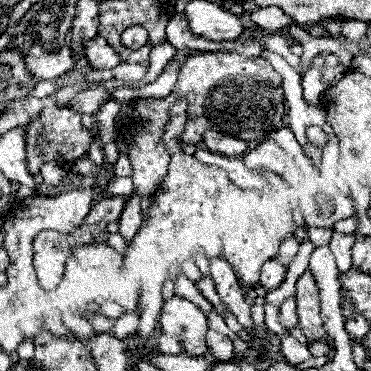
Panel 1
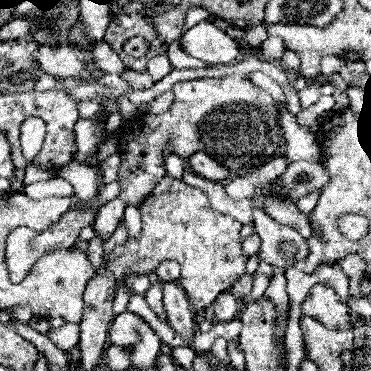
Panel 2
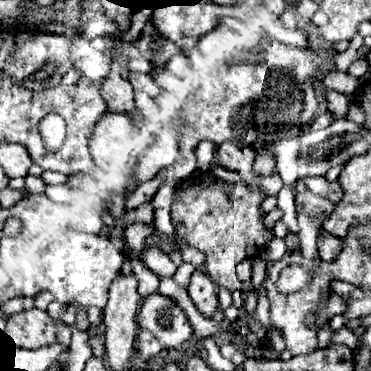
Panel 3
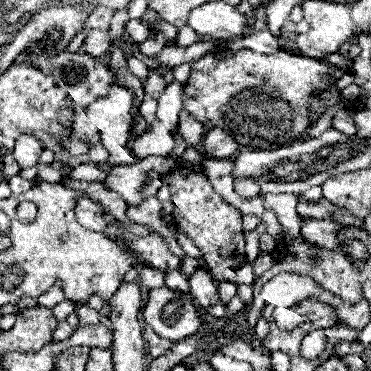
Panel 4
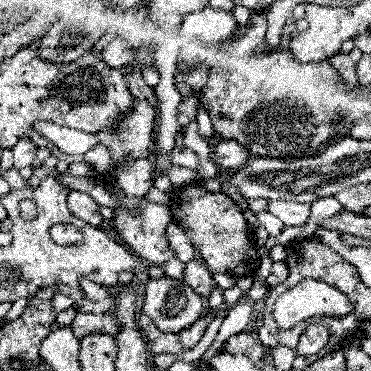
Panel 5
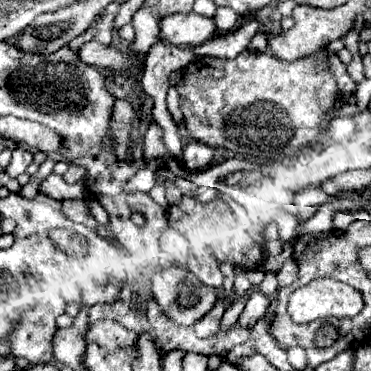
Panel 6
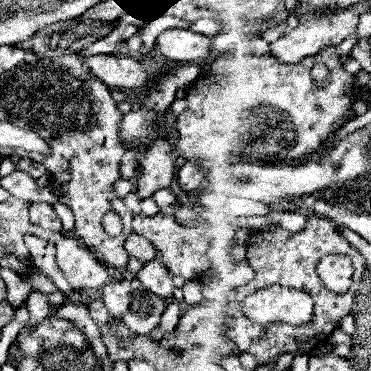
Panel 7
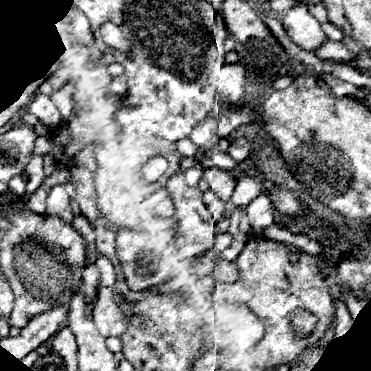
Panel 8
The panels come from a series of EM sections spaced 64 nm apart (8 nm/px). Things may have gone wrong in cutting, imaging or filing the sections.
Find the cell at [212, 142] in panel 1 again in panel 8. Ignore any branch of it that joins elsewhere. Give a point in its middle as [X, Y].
[239, 150]

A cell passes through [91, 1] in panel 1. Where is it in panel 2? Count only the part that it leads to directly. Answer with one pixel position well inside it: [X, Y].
[96, 11]

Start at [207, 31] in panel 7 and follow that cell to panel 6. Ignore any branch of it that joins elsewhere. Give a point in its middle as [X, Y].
[205, 7]

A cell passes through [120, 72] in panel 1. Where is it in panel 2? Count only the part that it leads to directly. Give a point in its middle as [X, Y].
[139, 80]

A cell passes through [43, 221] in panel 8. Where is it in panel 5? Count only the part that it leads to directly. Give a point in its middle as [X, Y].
[99, 350]

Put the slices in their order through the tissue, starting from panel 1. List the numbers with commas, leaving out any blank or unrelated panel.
1, 2, 3, 4, 5, 6, 7, 8

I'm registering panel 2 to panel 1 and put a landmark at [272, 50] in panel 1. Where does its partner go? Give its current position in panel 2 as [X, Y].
[272, 80]

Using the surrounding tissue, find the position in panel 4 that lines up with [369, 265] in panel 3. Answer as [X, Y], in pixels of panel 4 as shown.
[354, 278]

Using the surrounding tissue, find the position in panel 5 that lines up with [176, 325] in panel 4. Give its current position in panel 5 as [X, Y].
[175, 320]

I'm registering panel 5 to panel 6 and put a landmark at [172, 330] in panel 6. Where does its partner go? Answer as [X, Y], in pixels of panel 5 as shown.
[160, 332]

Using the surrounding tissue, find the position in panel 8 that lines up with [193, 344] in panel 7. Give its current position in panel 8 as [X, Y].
[161, 328]

